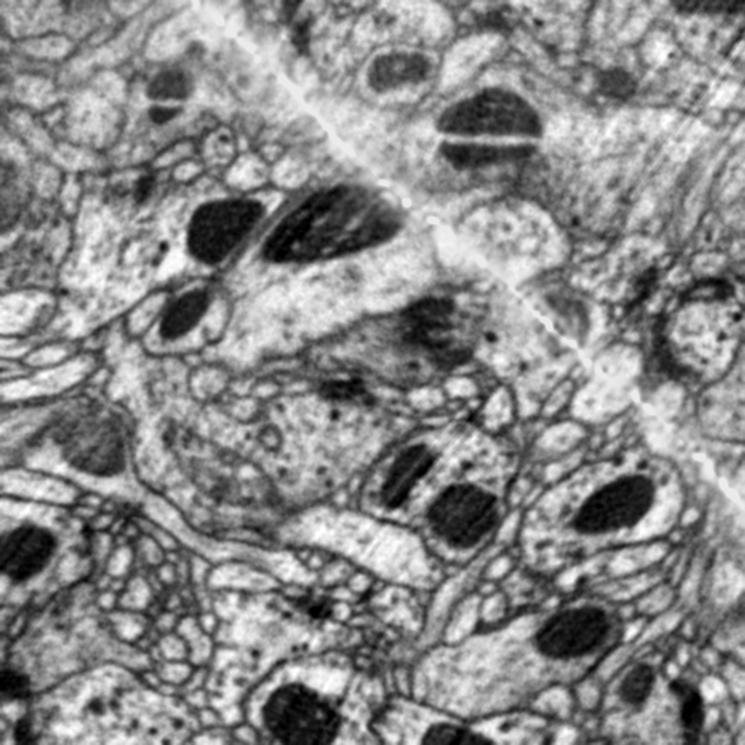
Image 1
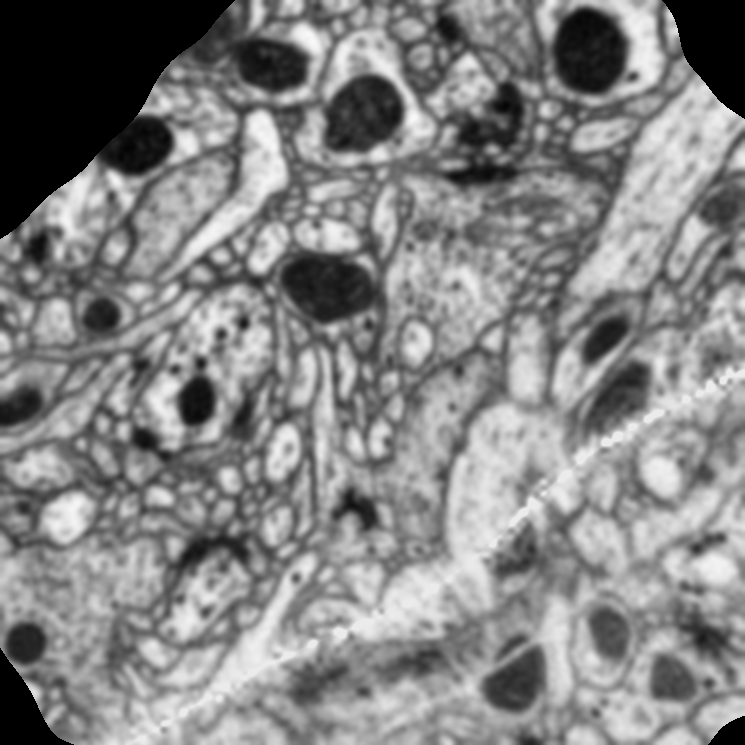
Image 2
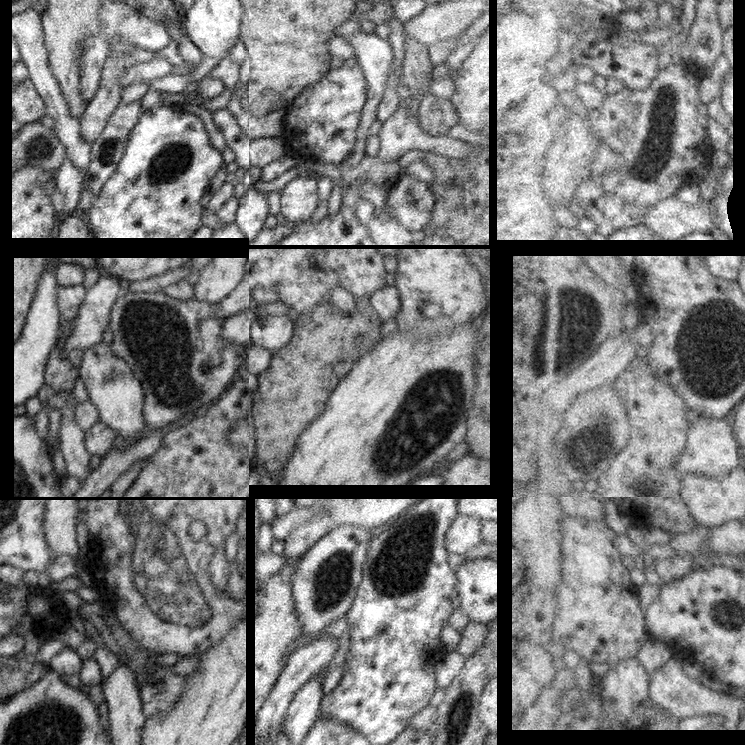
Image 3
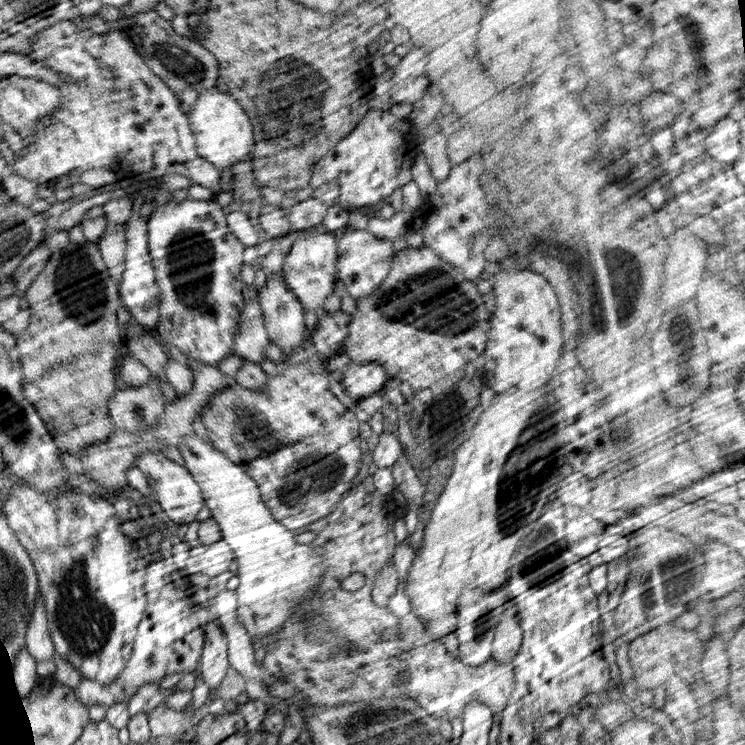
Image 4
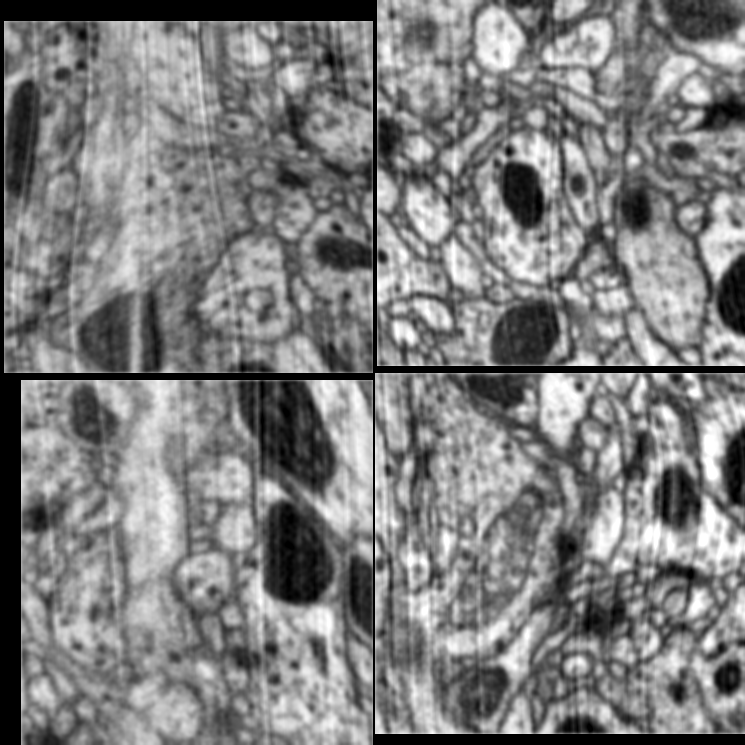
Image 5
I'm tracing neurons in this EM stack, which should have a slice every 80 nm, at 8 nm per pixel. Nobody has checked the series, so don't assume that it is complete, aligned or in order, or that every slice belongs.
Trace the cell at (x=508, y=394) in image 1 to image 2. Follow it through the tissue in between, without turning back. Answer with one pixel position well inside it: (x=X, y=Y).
(x=347, y=370)

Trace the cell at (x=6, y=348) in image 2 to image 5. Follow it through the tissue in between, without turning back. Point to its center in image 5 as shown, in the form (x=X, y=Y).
(x=696, y=91)

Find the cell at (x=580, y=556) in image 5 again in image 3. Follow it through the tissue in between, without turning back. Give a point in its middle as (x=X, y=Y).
(x=62, y=506)

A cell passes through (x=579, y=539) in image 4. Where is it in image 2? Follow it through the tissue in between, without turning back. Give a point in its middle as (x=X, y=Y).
(x=604, y=488)

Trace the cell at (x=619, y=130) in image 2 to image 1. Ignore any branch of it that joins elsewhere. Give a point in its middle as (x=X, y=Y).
(x=14, y=481)

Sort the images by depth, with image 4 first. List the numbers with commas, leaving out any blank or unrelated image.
4, 1, 5, 3, 2

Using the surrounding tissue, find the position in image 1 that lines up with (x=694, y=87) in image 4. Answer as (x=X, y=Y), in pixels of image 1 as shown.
(x=672, y=7)

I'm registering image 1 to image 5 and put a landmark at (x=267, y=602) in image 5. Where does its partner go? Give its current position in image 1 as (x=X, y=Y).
(x=189, y=204)

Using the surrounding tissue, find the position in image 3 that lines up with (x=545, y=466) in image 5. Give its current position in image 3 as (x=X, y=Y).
(x=140, y=478)

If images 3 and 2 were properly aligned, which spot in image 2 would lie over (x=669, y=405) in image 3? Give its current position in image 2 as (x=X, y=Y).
(x=619, y=737)

